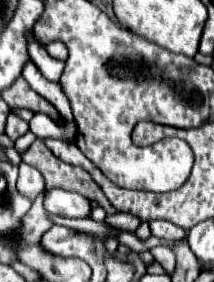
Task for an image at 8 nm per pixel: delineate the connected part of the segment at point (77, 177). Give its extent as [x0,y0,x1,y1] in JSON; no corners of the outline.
[24,140,114,214]

